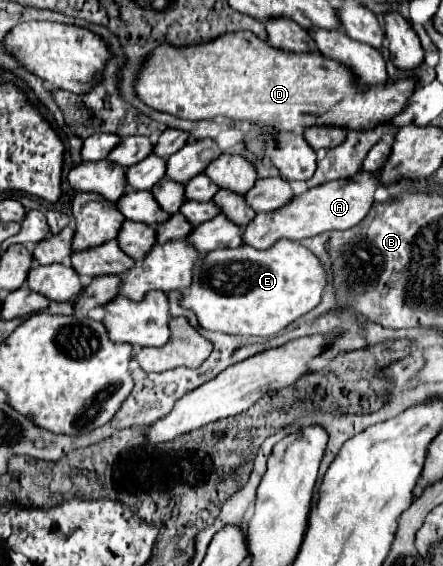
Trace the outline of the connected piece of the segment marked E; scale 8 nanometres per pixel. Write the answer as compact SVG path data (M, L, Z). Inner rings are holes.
M278 240L268 250L250 246L208 252L194 268L194 284L182 292L182 306L198 316L204 330L242 336L274 336L314 310L326 288L326 270L318 256L292 240Z

